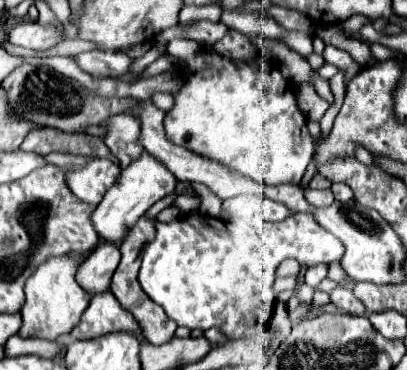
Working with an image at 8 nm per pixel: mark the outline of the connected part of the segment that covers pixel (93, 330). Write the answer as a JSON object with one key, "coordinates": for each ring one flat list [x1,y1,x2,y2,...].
{"coordinates":[[102,292,92,296,90,306,82,314,82,320,78,322,78,326,72,328,70,336,74,340,88,340,116,330,132,330,140,336,140,328,132,318,132,314,128,314,116,302,116,296,112,292]]}

